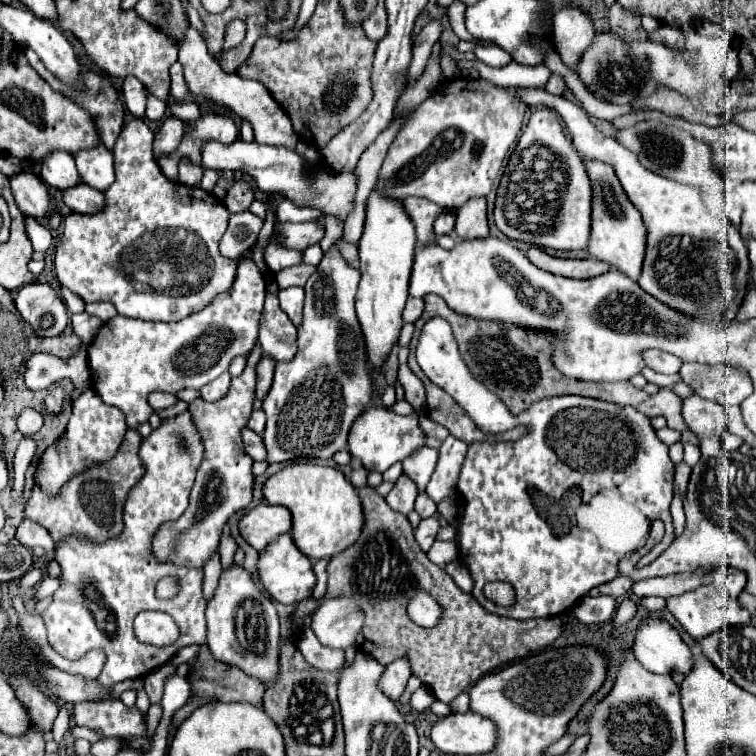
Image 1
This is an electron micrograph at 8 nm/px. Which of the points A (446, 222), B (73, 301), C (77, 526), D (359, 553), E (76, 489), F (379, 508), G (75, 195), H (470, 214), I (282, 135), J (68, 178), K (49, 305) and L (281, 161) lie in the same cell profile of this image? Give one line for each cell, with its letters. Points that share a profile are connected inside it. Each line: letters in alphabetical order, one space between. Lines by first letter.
A
B
C E
D F
G
H
I
J
K
L

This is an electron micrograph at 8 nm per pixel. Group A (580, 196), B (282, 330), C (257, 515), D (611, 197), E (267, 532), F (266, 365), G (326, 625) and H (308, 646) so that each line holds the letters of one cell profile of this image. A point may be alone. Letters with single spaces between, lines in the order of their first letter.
A
B
C E
D
F
G
H

